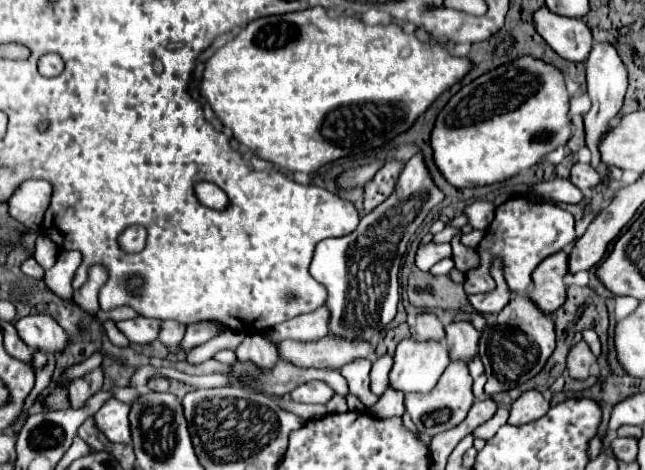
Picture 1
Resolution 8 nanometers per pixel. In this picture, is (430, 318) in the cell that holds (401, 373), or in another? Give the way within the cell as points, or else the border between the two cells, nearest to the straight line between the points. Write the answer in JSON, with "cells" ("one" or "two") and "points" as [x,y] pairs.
{"cells":"two","points":[[411,337],[416,340],[444,340]]}

